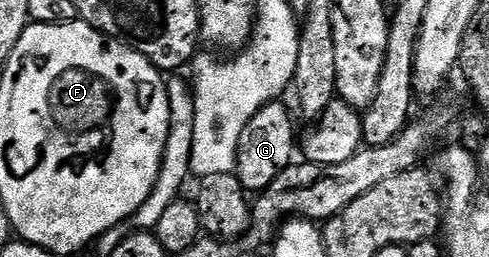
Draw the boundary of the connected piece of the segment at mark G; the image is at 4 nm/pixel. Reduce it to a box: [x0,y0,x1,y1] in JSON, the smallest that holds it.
[237,100,299,195]

